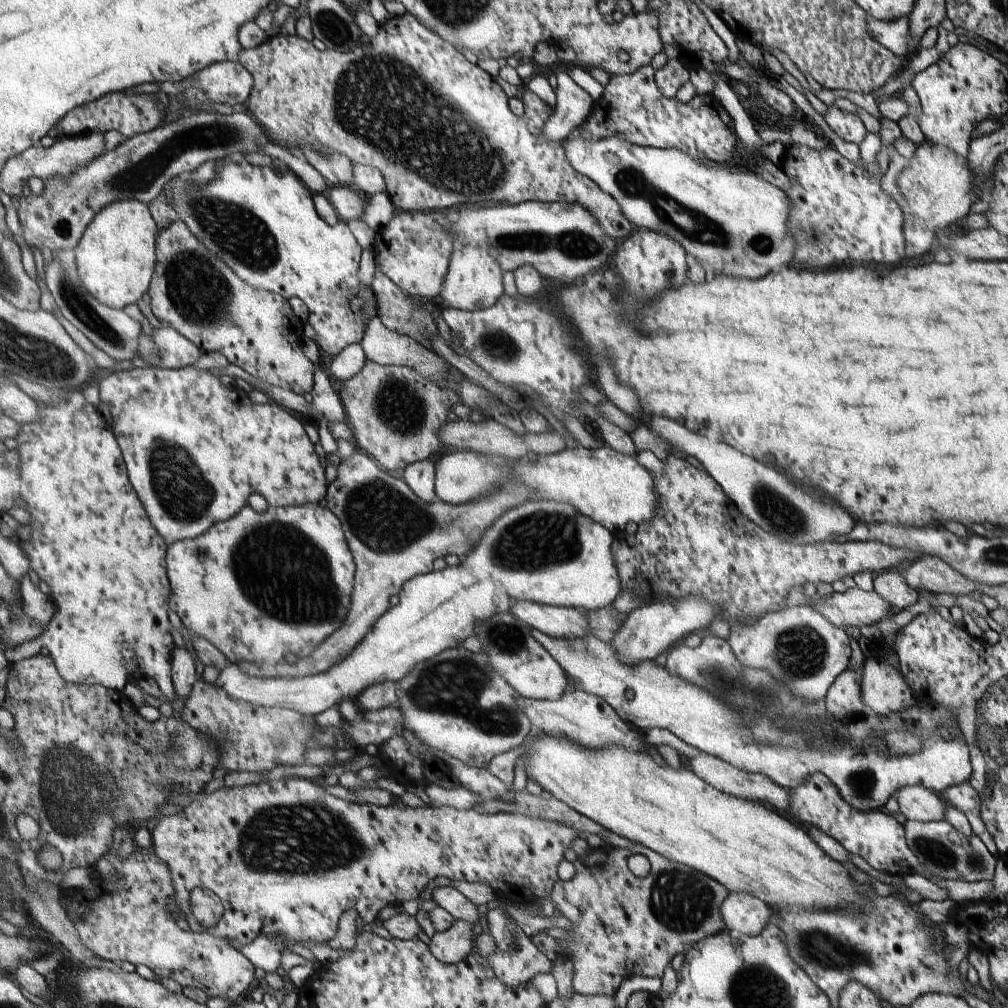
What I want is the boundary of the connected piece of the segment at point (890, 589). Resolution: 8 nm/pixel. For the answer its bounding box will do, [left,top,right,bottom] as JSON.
[873,570,920,618]

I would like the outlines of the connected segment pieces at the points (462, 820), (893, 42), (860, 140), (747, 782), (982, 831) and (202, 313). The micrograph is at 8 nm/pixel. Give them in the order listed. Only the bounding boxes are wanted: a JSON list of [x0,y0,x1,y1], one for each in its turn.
[[151,777,578,945],[867,17,909,57],[824,105,868,146],[690,754,791,810],[943,780,994,851],[147,220,314,395]]

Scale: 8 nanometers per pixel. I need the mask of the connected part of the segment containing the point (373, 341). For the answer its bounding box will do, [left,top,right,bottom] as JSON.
[360,315,452,386]

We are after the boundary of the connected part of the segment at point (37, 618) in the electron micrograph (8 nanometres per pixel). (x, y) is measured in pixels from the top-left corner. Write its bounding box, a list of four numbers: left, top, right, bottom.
[21,575,56,625]

